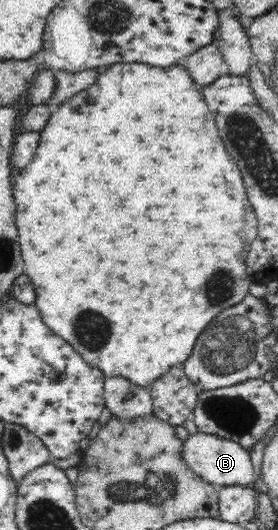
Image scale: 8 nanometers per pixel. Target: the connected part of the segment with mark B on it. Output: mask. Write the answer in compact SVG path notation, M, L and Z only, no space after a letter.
M196 430L183 442L183 457L195 474L218 488L229 485L247 487L248 484L259 483L259 476L255 473L249 452L237 441Z

